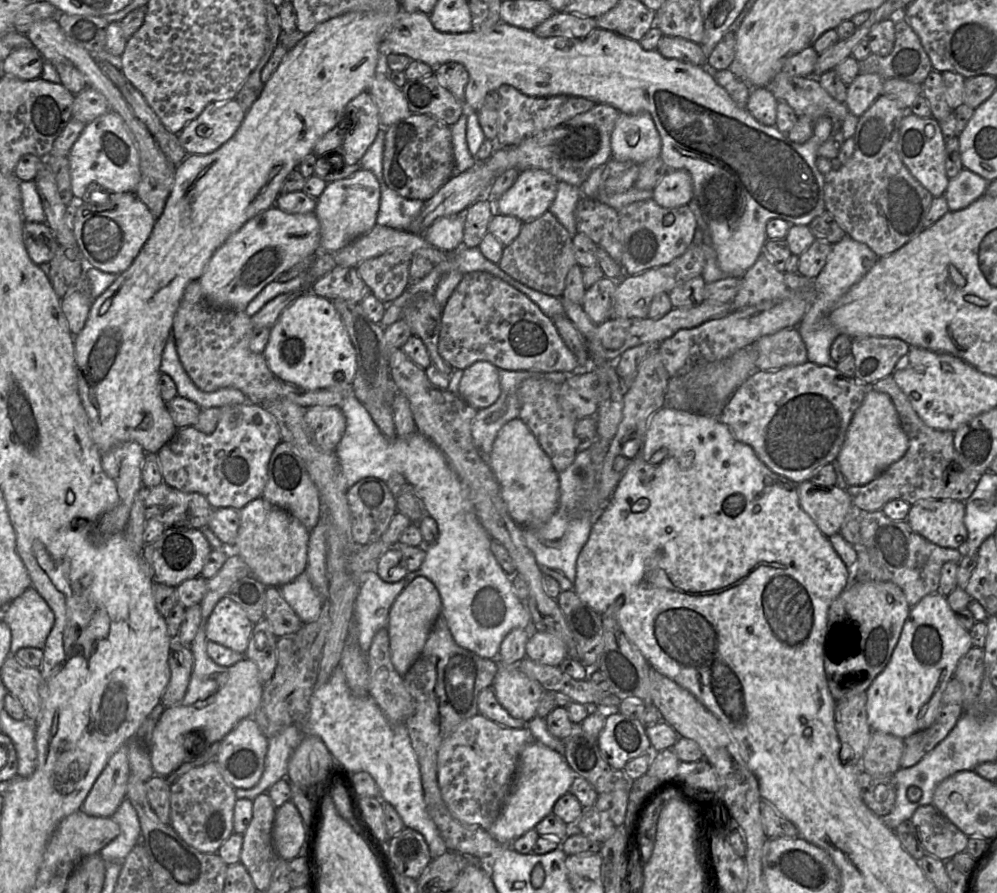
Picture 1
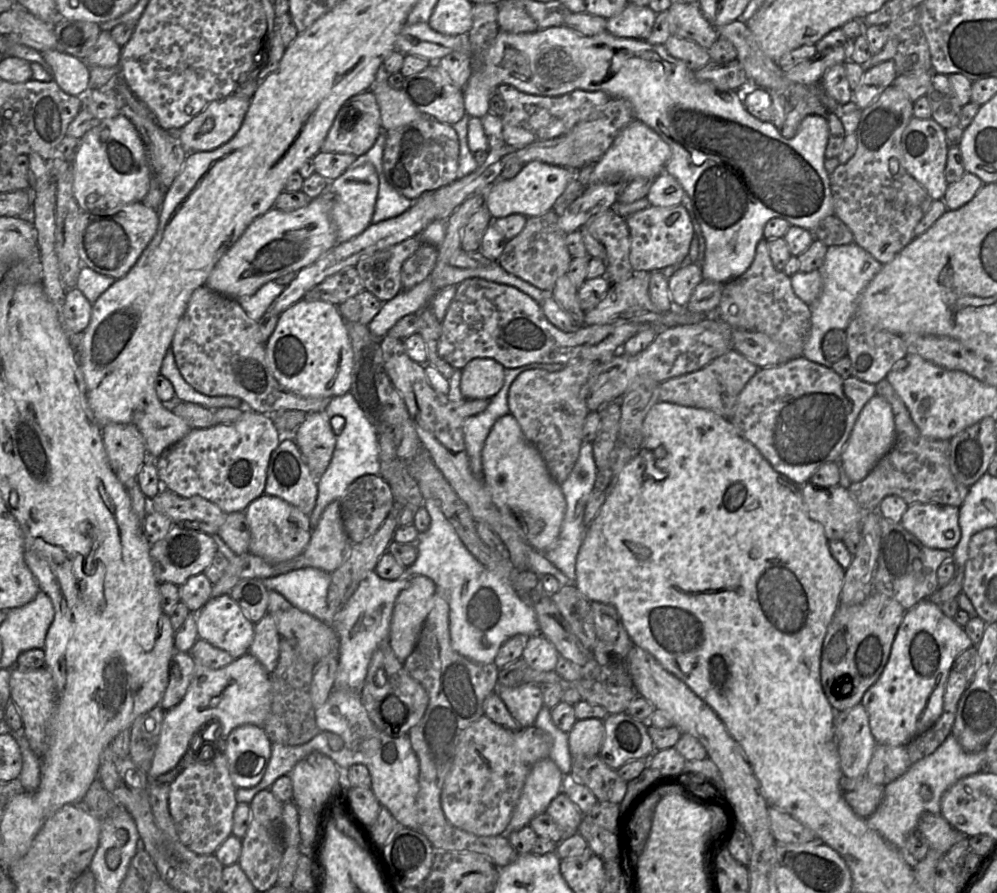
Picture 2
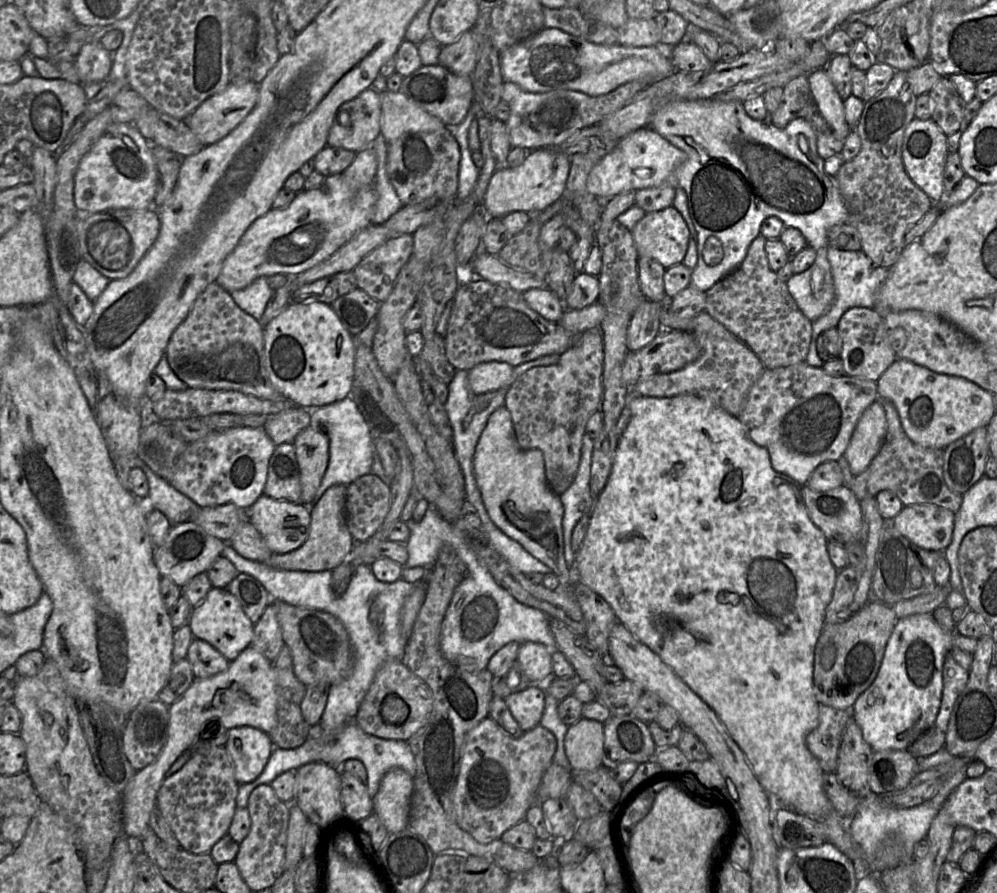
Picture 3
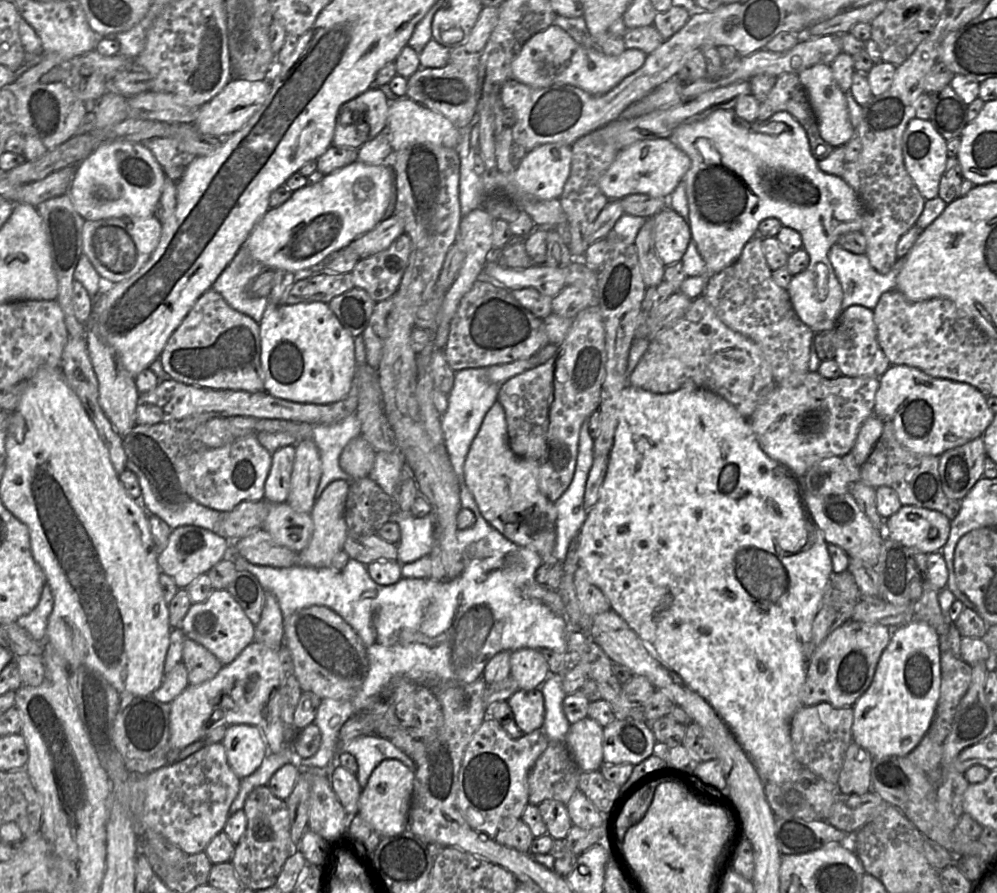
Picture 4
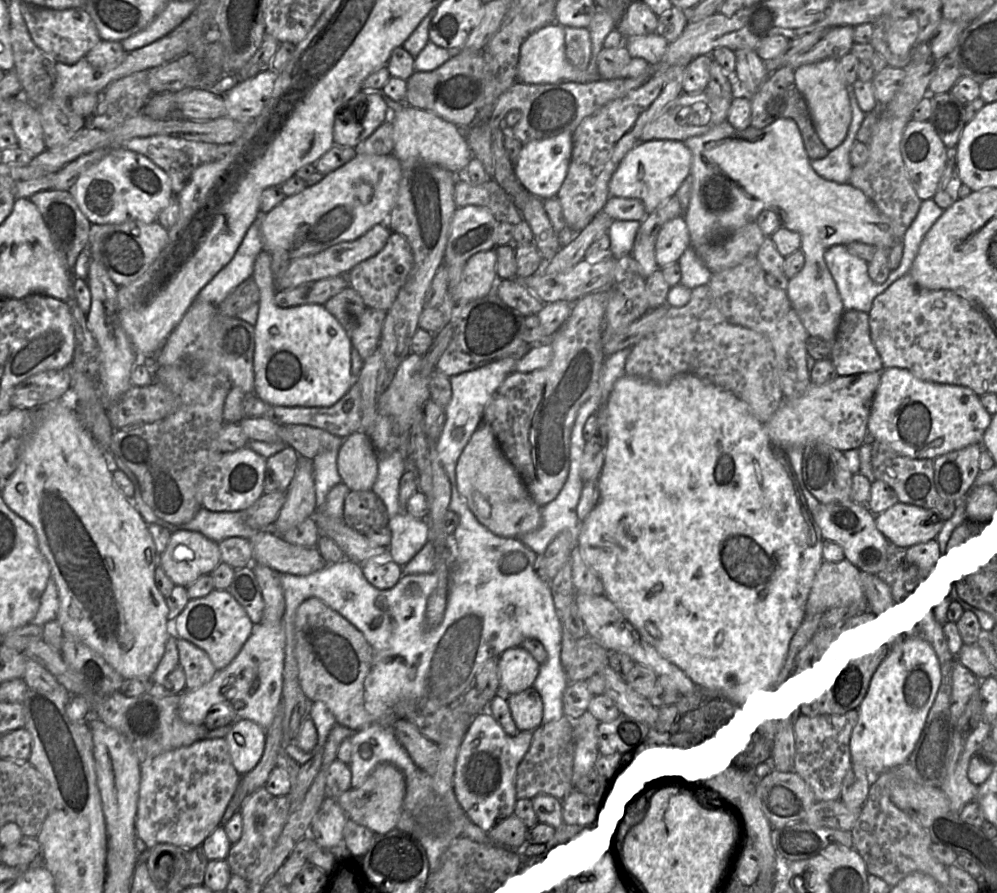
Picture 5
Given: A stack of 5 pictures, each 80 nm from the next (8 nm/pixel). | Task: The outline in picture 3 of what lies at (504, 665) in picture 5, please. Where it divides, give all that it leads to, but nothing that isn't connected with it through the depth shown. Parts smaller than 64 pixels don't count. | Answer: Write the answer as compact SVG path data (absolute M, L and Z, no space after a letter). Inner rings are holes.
M525 642L520 645L516 663L532 684L545 684L552 678L552 650L541 643Z

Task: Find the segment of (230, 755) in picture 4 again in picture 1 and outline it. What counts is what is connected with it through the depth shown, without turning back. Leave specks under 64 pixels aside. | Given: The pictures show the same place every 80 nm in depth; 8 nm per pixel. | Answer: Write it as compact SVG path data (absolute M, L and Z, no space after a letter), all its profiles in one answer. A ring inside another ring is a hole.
M254 717L241 720L220 742L216 762L224 780L234 789L250 789L258 784L265 768L268 739L261 732Z

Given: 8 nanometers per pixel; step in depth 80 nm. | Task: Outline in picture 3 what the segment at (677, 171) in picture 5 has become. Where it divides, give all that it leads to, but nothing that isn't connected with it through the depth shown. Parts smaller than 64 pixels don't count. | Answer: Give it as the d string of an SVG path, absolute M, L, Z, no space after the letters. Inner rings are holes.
M643 127L622 138L611 152L595 164L586 187L591 194L607 200L623 192L658 187L672 181L675 170L686 160L685 152L650 127Z

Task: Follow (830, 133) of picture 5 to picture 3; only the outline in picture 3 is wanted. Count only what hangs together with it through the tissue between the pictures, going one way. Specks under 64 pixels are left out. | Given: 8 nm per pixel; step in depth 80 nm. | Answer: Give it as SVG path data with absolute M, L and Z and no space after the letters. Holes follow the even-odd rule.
M825 68L815 69L806 75L809 88L819 111L826 120L833 135L845 141L851 131L846 121L844 101L831 82Z

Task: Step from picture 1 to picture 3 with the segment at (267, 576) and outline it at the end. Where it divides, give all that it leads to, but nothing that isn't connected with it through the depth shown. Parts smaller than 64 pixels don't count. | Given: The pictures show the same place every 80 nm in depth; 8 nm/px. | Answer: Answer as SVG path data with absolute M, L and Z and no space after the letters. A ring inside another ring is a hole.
M262 494L248 509L251 524L258 530L273 554L286 554L300 548L310 532L311 514L301 503L277 500Z

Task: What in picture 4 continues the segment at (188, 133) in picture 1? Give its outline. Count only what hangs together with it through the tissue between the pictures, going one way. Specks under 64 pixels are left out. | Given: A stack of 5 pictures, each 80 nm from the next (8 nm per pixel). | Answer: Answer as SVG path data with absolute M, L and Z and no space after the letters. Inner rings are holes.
M232 78L218 94L198 108L193 125L204 134L224 138L239 130L253 116L265 101L269 91L268 79Z

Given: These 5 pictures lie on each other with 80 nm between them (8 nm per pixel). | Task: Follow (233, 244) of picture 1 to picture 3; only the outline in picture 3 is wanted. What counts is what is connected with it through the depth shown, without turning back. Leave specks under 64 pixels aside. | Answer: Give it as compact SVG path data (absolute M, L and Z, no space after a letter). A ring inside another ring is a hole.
M342 173L326 176L319 187L298 192L288 206L271 208L257 218L225 258L216 283L230 293L247 287L259 277L273 274L296 276L331 256L359 231L372 224L376 201L377 193L374 185L369 189L352 192Z

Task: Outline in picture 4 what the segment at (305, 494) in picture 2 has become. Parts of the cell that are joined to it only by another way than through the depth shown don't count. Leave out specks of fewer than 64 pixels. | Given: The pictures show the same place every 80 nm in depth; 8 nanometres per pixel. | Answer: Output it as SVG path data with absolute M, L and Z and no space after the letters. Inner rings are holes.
M287 445L272 453L270 470L265 481L264 496L270 503L286 502L295 460L295 446Z

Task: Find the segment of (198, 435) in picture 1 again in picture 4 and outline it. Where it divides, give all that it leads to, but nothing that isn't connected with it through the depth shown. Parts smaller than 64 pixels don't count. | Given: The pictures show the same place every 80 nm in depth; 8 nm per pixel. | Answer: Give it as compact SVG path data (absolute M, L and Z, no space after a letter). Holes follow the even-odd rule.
M256 433L236 437L223 447L206 448L188 475L186 493L199 504L221 512L242 502L263 500L271 460L272 453L259 443Z

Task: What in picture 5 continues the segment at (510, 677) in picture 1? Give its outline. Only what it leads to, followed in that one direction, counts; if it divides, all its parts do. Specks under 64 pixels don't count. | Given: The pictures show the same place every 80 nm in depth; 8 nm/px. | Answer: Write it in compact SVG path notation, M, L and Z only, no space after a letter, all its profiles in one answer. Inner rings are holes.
M533 686L508 695L507 702L519 733L533 733L543 725L544 704Z

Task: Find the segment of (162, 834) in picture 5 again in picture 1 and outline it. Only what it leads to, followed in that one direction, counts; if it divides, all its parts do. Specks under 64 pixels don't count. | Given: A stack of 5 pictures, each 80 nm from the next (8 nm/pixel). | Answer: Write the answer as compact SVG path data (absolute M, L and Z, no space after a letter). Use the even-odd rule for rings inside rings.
M216 761L193 768L171 785L171 826L196 850L209 854L217 853L234 833L233 816L236 801L235 789L224 780Z

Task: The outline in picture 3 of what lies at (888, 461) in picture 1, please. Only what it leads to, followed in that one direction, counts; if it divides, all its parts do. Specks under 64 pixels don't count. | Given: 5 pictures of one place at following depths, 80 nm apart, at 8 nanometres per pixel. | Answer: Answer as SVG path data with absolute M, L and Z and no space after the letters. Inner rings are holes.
M877 399L862 414L843 454L855 477L864 472L879 453L886 433L885 408L882 401Z

